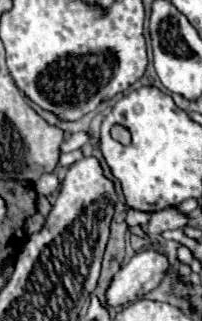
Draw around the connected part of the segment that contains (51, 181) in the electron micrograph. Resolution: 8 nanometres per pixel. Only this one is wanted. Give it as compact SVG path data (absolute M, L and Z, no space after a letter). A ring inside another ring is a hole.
M44 173L38 181L36 181L36 191L40 193L40 195L50 195L50 193L54 193L58 189L58 177L56 177L56 173Z

